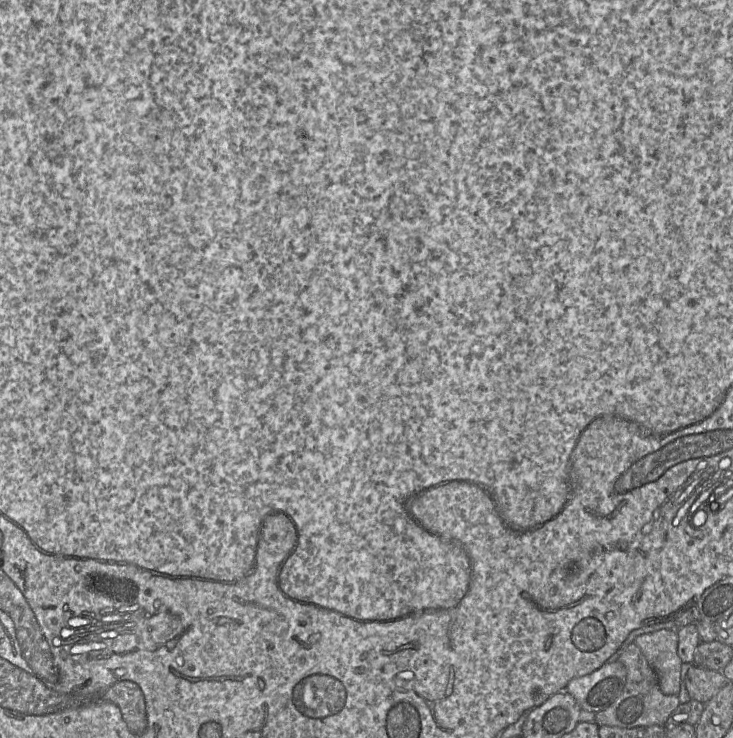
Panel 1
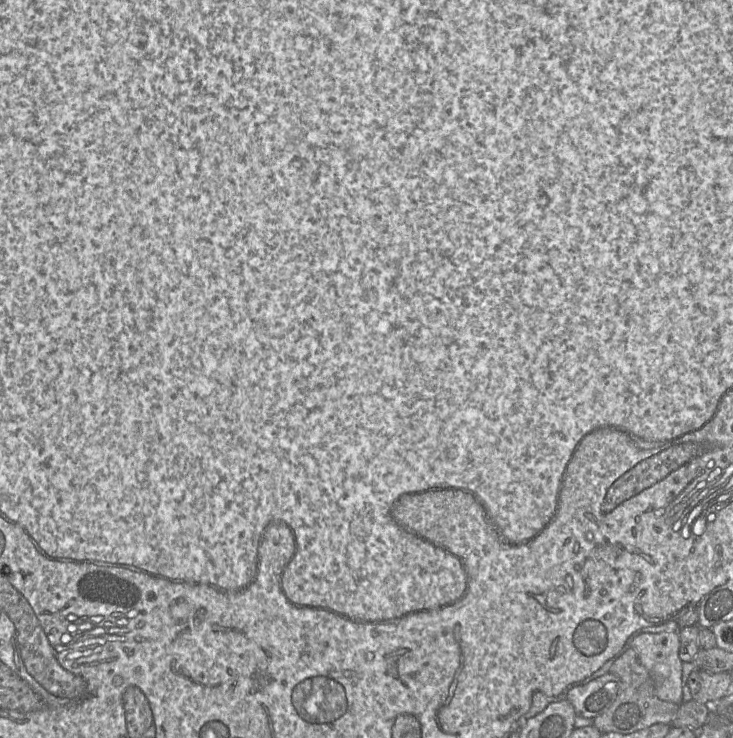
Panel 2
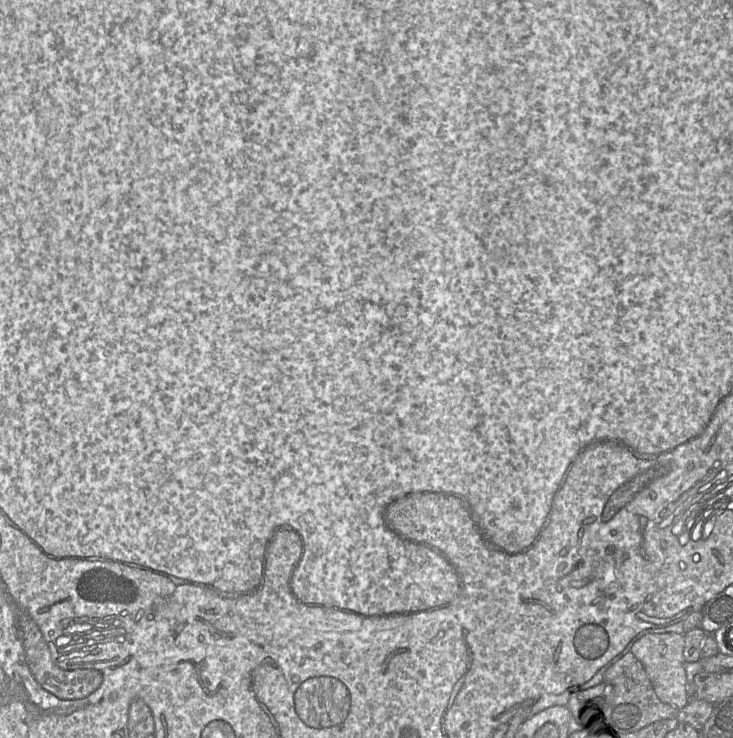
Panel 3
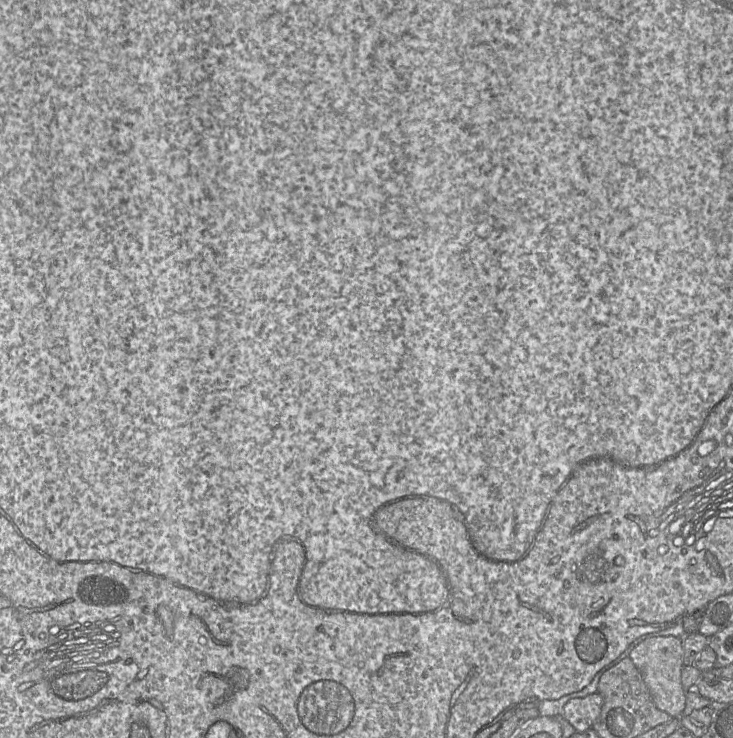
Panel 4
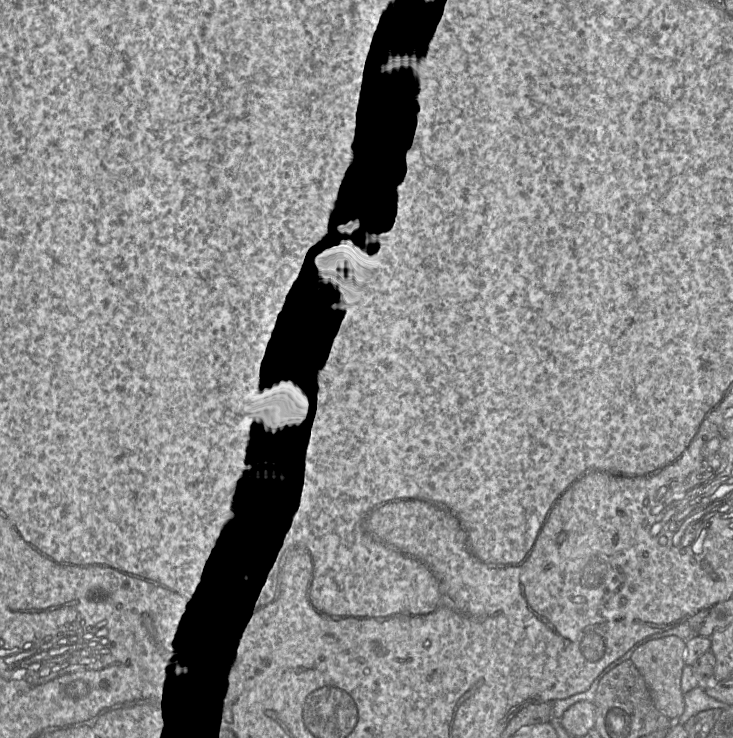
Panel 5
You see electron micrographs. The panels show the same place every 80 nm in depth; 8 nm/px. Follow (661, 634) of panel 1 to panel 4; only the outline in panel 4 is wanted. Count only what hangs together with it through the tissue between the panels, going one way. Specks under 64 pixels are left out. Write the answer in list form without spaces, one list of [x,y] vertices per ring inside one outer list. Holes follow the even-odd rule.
[[[675,636],[650,637],[637,644],[629,658],[640,671],[655,706],[672,718],[680,718],[685,708],[686,696],[681,681],[683,641]]]

